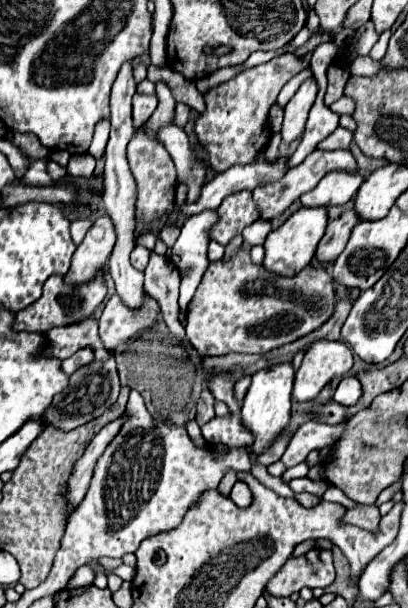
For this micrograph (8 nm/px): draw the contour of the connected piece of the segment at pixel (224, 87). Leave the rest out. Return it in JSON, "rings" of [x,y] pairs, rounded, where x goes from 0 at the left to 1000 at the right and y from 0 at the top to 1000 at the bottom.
{"rings":[[[691,90],[691,94],[676,94],[667,97],[662,104],[647,104],[647,107],[632,107],[632,110],[608,110],[598,117],[588,117],[574,130],[554,133],[554,137],[539,137],[520,146],[510,146],[500,153],[500,169],[505,169],[505,179],[490,186],[490,192],[475,196],[475,219],[480,219],[480,229],[485,235],[505,245],[510,258],[505,258],[505,275],[520,278],[525,285],[544,285],[554,281],[559,275],[588,268],[588,271],[608,271],[608,268],[623,268],[627,265],[627,255],[642,252],[652,242],[657,242],[657,232],[662,232],[662,209],[657,209],[657,183],[662,176],[672,173],[686,146],[721,127],[730,123],[735,117],[755,113],[760,110],[760,90],[745,90],[745,94],[725,94],[725,90]]]}

